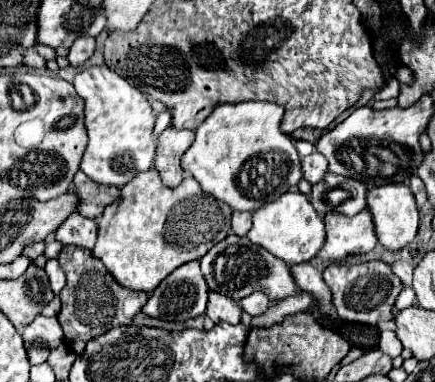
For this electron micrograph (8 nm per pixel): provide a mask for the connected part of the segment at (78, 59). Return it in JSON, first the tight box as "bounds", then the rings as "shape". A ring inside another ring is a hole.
{"bounds":[67,37,95,65],"shape":[[[79,37],[73,45],[71,51],[67,55],[67,59],[71,61],[71,65],[83,65],[95,51],[95,37]]]}

